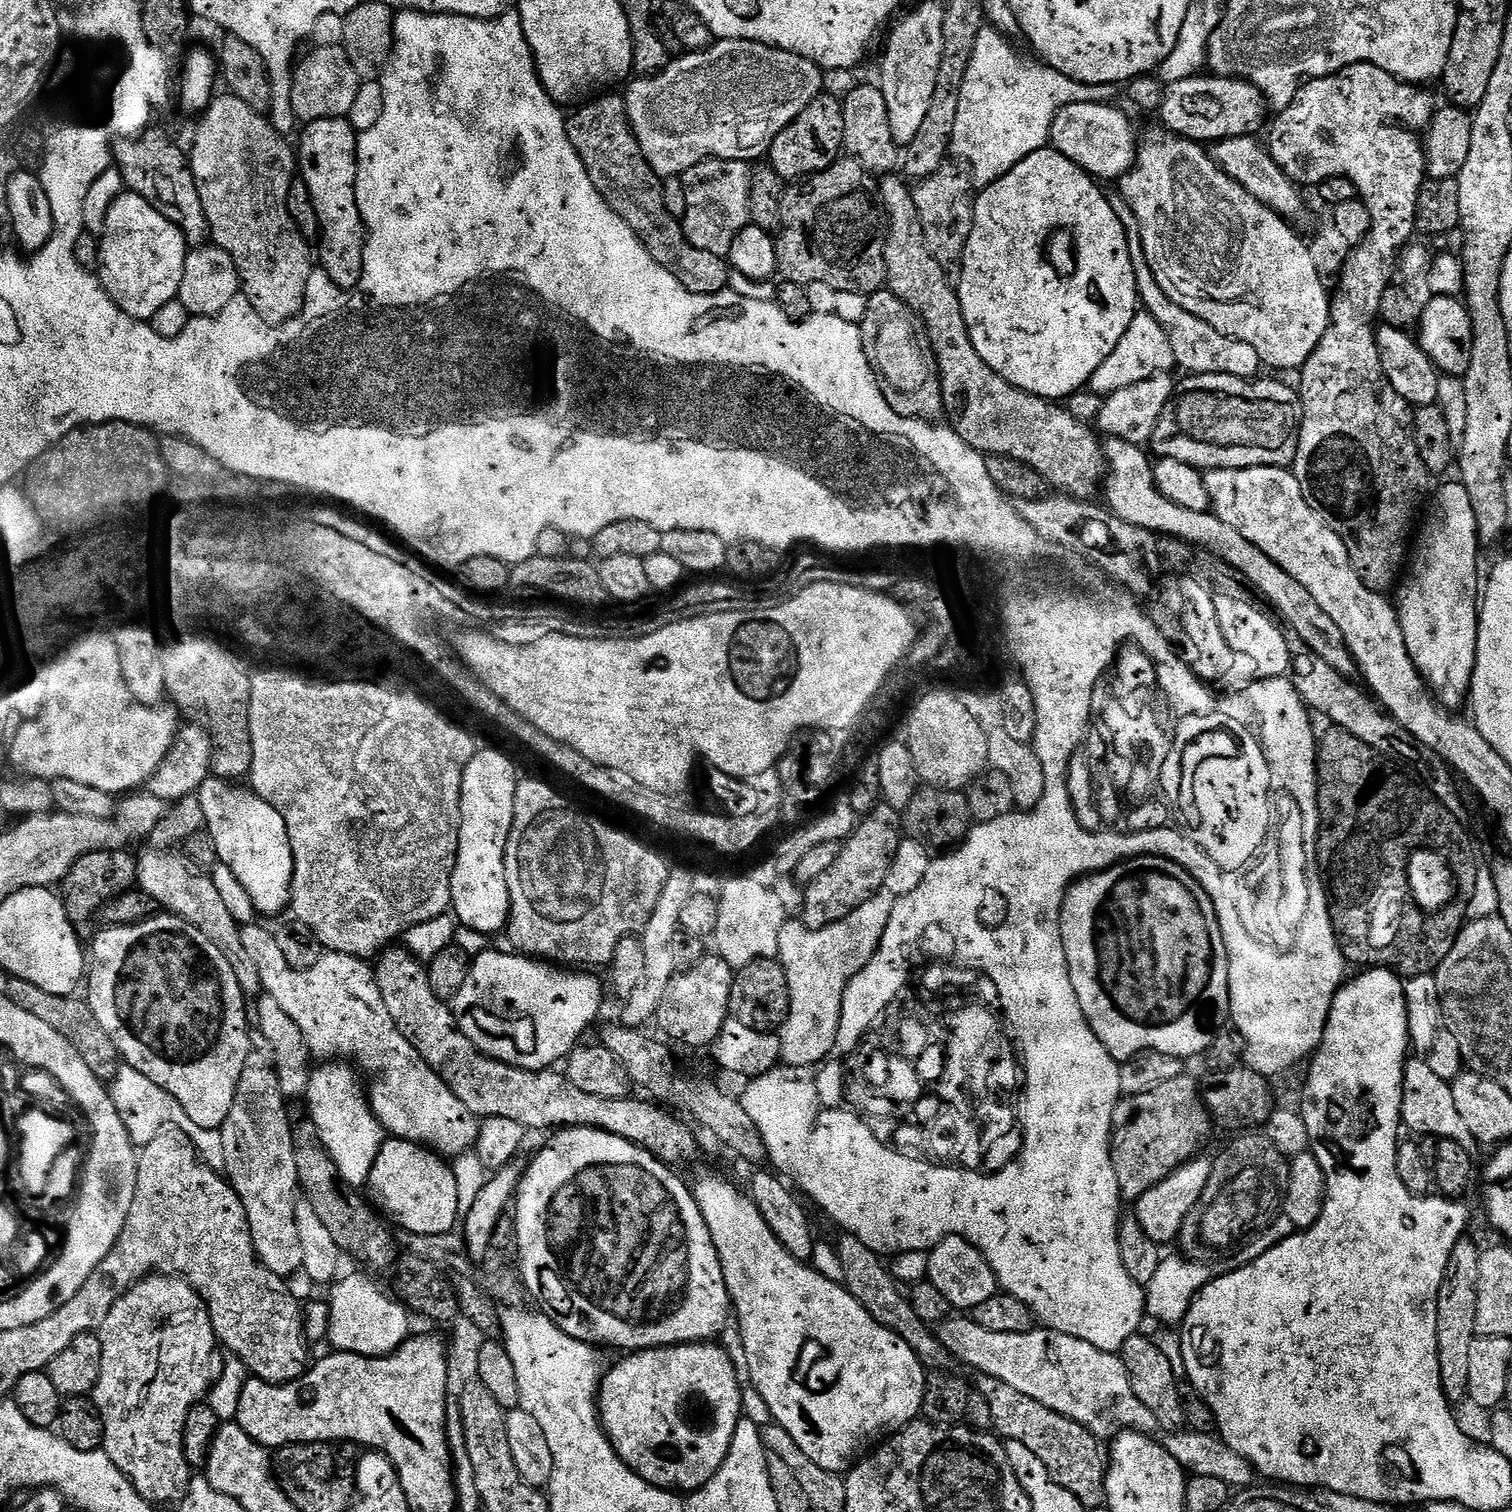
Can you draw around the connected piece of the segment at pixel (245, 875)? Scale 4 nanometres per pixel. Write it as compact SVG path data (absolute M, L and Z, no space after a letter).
M209 778L202 782L198 795L202 802L205 829L210 838L214 838L217 861L234 870L234 878L242 882L242 887L245 888L246 894L250 894L252 905L261 917L276 916L283 908L285 911L292 902L294 854L290 850L290 834L286 830L282 814L278 814L278 810L274 810L274 806L270 806L270 802L263 800L251 787L234 786L231 780Z

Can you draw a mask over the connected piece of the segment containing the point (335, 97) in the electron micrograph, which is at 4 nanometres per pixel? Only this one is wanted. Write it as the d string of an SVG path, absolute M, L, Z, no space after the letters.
M313 47L312 53L304 61L295 65L292 73L292 101L297 121L335 120L347 117L354 106L354 98L358 98L362 78L354 70L346 50L342 47Z

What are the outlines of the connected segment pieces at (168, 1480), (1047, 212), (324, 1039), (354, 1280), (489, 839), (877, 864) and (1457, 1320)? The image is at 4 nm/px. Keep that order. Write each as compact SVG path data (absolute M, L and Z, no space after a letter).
M159 1274L145 1276L106 1314L98 1335L102 1342L102 1374L90 1399L102 1414L102 1451L145 1500L157 1506L175 1505L188 1495L194 1479L194 1469L186 1462L184 1453L186 1414L212 1391L222 1367L221 1361L216 1361L218 1341L208 1307L187 1279Z
M1049 146L1030 154L1030 158L1022 158L1022 162L1015 164L1005 176L999 176L993 184L987 185L981 191L984 193L981 196L979 193L974 200L970 238L966 242L964 258L958 268L958 295L966 326L970 330L970 338L974 342L974 350L978 350L990 370L1006 378L1006 382L1024 392L1040 396L1043 400L1060 402L1072 393L1081 391L1091 381L1094 370L1110 356L1114 346L1122 340L1122 334L1126 332L1138 311L1136 279L1128 250L1128 231L1122 226L1118 214L1114 214L1111 199L1107 195L1104 197L1104 192L1099 187L1103 188L1084 169Z
M253 922L243 925L240 933L258 969L261 989L290 1014L298 1030L302 1030L302 1038L306 1038L313 1057L328 1062L351 1062L361 1073L380 1072L372 1080L370 1103L372 1113L380 1119L389 1137L427 1146L444 1158L455 1158L475 1149L480 1120L454 1098L444 1078L406 1042L398 1026L394 1026L394 1018L390 1018L390 1010L382 1002L382 990L378 990L376 973L369 961L328 952L314 966L294 970L286 962L271 927L263 928L260 922Z
M371 1275L346 1276L331 1285L332 1301L328 1304L329 1312L326 1305L316 1304L317 1302L309 1303L303 1309L305 1336L309 1341L316 1342L328 1332L328 1340L335 1351L356 1352L359 1356L388 1356L409 1339L408 1309L399 1299L391 1295L388 1297L371 1280Z
M477 751L466 766L460 795L460 845L452 875L452 907L455 919L470 930L500 934L507 929L510 890L506 882L506 842L514 822L516 768L500 752Z
M881 803L857 823L855 830L840 846L834 866L828 867L814 882L803 889L804 916L807 928L825 928L839 920L845 920L865 900L869 900L884 887L884 879L890 870L890 862L902 839L902 820L897 809Z
M1471 1239L1459 1240L1450 1254L1450 1262L1444 1271L1444 1281L1438 1290L1436 1299L1436 1325L1438 1326L1438 1362L1440 1363L1441 1384L1449 1401L1464 1400L1468 1394L1468 1379L1470 1378L1470 1346L1476 1339L1476 1311L1478 1310L1478 1288L1482 1275L1482 1252L1475 1248Z

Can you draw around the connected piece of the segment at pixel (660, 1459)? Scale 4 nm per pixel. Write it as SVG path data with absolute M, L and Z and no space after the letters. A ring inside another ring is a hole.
M701 1342L699 1344L670 1344L666 1348L645 1348L643 1350L633 1351L625 1360L620 1360L616 1365L609 1367L605 1371L604 1378L600 1382L600 1391L598 1393L598 1407L600 1409L600 1423L604 1426L604 1432L608 1436L608 1441L614 1446L614 1450L634 1470L645 1480L659 1488L666 1488L673 1492L687 1494L697 1492L722 1466L726 1454L730 1450L730 1442L734 1442L734 1434L738 1422L742 1418L742 1381L736 1377L736 1368L732 1365L732 1360L719 1348L716 1342ZM678 1374L678 1388L672 1388L672 1378Z

